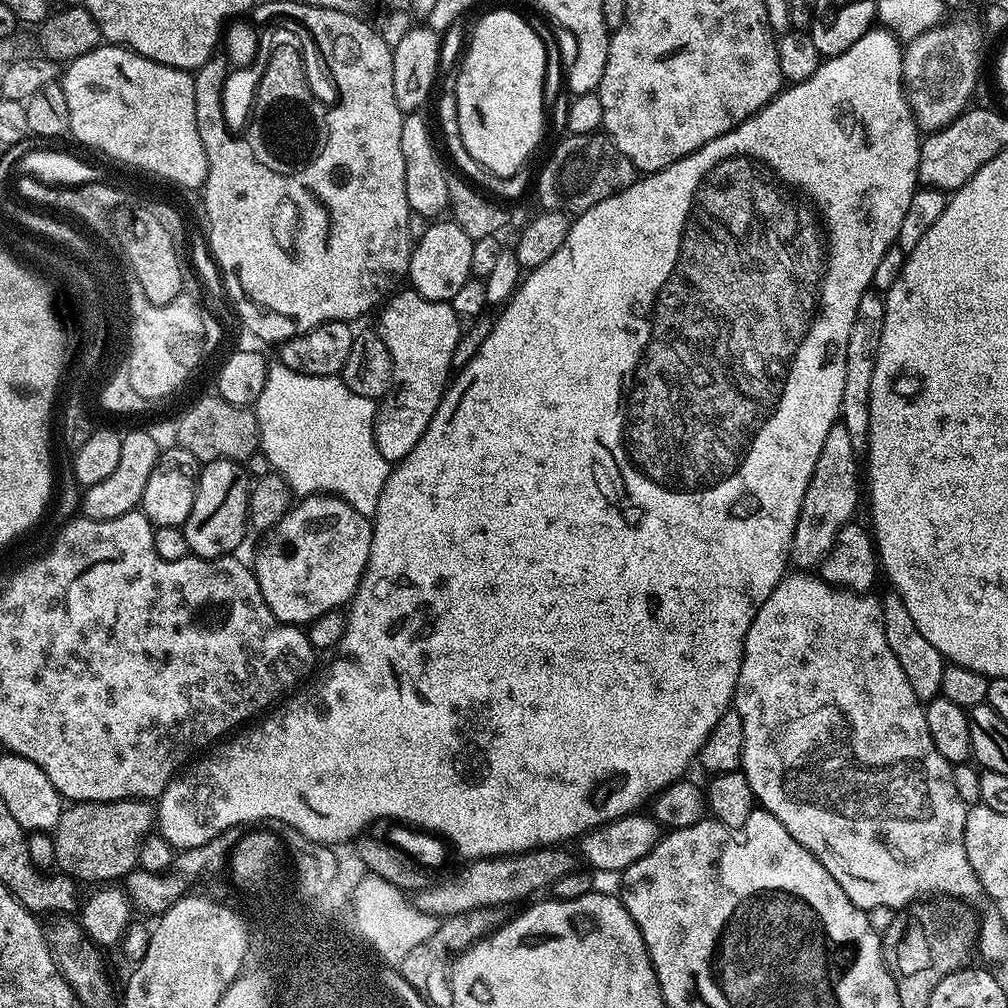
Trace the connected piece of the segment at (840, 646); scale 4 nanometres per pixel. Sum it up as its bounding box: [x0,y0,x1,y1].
[734,574,982,910]

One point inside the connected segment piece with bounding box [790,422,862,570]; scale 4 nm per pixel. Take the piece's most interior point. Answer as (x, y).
(835, 487)

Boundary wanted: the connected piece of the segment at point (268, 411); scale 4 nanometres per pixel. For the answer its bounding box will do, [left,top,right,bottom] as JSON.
[254,363,390,518]

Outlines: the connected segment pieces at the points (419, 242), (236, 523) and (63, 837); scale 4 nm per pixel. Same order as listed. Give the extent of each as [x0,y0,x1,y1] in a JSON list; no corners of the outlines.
[[407,219,473,302],[182,460,250,560],[54,798,155,886]]

